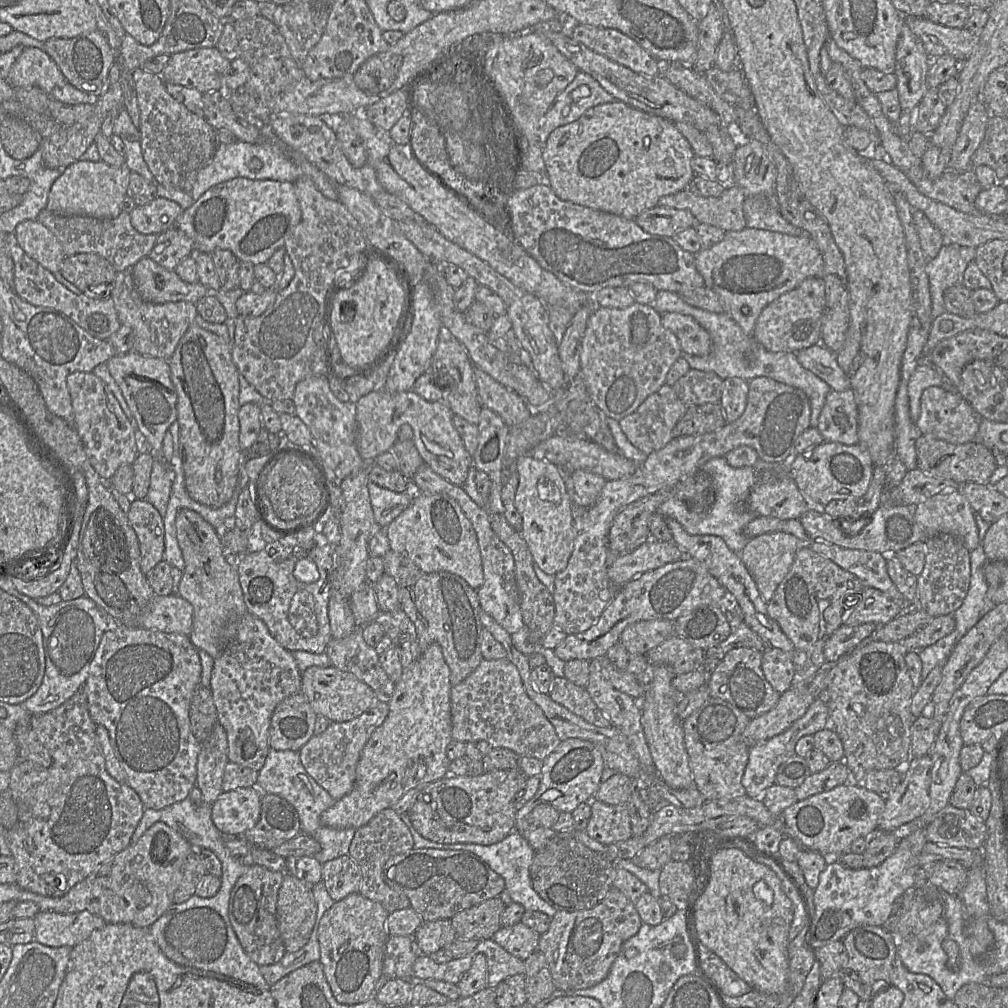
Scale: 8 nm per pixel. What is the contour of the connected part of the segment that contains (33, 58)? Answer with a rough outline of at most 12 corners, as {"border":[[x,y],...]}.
{"border":[[35,47],[22,51],[5,81],[48,94],[68,82]]}

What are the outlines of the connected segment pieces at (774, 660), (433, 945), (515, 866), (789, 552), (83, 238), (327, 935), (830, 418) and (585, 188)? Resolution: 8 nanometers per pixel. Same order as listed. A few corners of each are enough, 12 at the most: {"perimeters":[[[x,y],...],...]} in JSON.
{"perimeters":[[[770,646],[762,670],[780,694],[791,688],[795,665],[787,652]],[[449,919],[424,922],[414,935],[427,956],[456,939]],[[400,817],[414,848],[467,851],[505,881],[499,898],[553,918],[557,910],[533,888],[535,851],[518,831],[492,845],[443,844]],[[774,532],[750,539],[739,554],[766,602],[800,546]],[[43,209],[37,219],[66,256],[95,253],[116,272],[148,257],[158,238],[130,213],[97,219]],[[357,893],[317,931],[337,1002],[375,998],[388,915]],[[831,390],[817,429],[825,442],[858,443],[853,391]],[[622,101],[556,128],[557,197],[626,219],[685,190],[675,124]]]}

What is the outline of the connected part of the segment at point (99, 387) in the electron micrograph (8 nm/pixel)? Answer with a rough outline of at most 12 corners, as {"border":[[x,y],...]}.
{"border":[[92,372],[67,377],[74,427],[103,481],[138,455],[135,431]]}

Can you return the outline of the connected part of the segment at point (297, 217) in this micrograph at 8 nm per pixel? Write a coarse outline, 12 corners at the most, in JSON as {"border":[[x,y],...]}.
{"border":[[238,177],[177,219],[194,253],[266,264],[301,221],[291,182]]}

